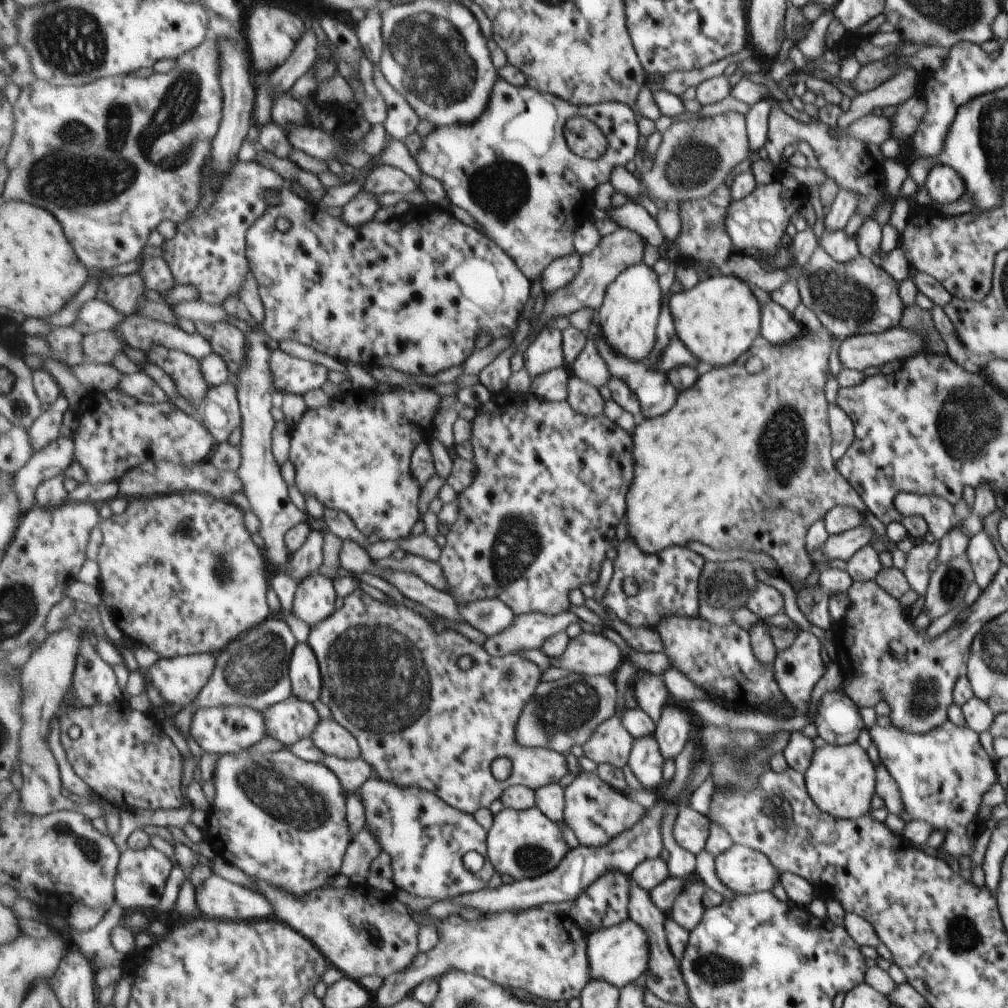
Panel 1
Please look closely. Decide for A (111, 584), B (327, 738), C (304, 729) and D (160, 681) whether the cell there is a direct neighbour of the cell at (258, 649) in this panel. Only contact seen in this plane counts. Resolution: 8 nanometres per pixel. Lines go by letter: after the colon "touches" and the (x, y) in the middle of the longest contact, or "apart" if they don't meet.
A: touches (242, 634)
B: apart
C: touches (276, 703)
D: touches (207, 682)

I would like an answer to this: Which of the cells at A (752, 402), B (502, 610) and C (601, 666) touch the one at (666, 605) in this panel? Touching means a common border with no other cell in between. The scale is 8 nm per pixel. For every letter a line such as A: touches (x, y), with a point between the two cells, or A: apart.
A: touches (655, 552)
B: apart
C: apart

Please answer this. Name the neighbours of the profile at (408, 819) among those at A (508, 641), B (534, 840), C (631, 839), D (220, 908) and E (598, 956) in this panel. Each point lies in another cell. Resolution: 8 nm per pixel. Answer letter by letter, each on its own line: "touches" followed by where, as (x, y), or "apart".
A: apart
B: touches (487, 851)
C: touches (468, 892)
D: apart
E: apart

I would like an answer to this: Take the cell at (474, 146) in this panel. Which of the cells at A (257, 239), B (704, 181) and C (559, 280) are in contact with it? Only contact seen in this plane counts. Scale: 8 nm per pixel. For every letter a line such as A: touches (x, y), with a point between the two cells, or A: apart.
A: touches (510, 255)
B: touches (613, 170)
C: touches (558, 258)

